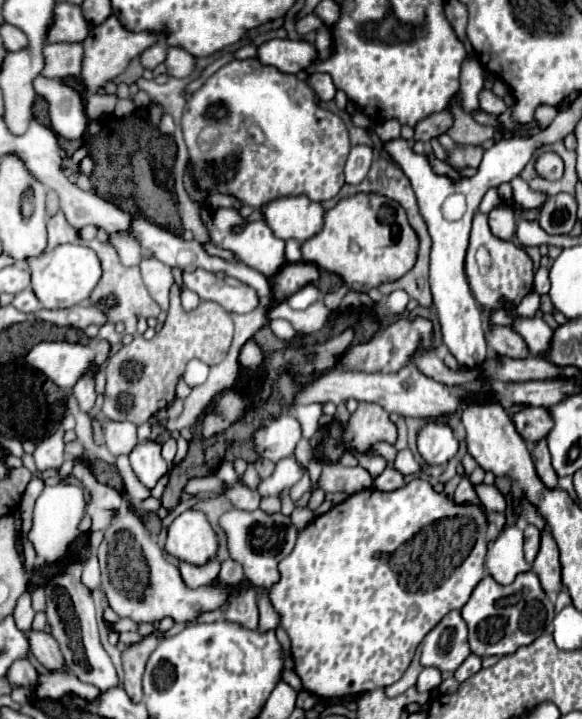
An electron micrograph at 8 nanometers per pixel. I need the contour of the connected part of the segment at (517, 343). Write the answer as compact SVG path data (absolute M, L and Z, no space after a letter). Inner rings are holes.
M496 324L486 326L486 342L490 350L502 356L510 356L510 358L530 356L526 342L510 326L496 326Z

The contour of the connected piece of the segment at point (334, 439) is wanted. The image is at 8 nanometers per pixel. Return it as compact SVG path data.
M360 402L356 412L350 414L350 420L346 424L338 424L338 422L330 422L326 428L320 428L322 432L322 462L338 462L342 458L344 452L360 452L360 454L370 454L372 446L376 442L390 442L394 444L398 438L398 430L396 424L390 420L388 412L378 406L378 404L366 404Z

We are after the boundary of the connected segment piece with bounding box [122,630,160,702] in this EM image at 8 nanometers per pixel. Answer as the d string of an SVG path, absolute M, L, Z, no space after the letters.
M154 630L152 634L144 636L140 642L130 644L122 652L122 668L124 668L124 690L132 702L142 700L142 672L150 652L158 646L160 634Z

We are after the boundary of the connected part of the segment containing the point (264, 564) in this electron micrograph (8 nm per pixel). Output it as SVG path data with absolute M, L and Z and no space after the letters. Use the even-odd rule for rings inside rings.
M232 508L228 512L224 512L218 520L220 528L226 532L226 540L228 540L228 552L230 558L236 560L238 564L242 564L244 568L244 578L254 586L260 588L258 592L258 608L260 608L260 632L266 630L274 630L280 624L278 614L274 612L272 604L270 604L270 590L272 586L280 580L280 572L278 572L278 562L292 552L296 538L298 538L298 530L294 528L290 516L284 516L282 512L274 512L268 514L264 510L254 510L254 512L246 512L246 510L238 510Z

